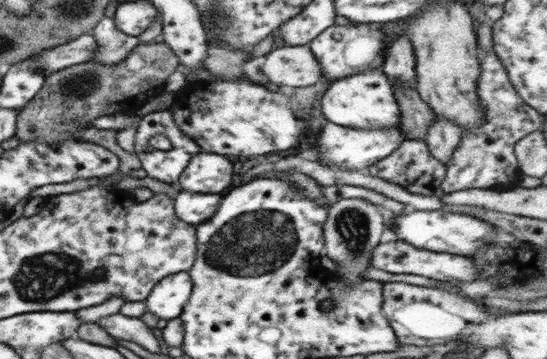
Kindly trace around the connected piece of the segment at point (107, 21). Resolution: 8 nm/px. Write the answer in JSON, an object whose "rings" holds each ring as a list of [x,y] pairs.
{"rings":[[[107,16],[94,26],[93,37],[96,41],[96,54],[91,60],[110,67],[120,63],[139,45],[138,37],[122,34],[114,20]]]}

